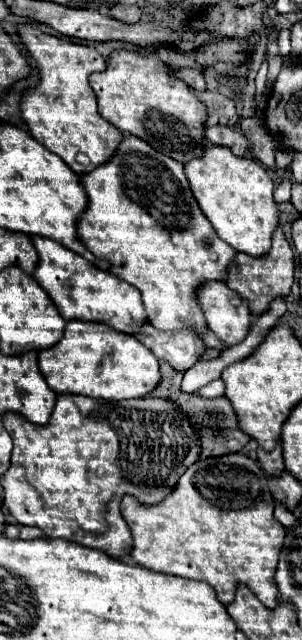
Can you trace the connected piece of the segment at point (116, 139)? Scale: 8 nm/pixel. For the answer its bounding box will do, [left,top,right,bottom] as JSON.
[19,24,121,172]

